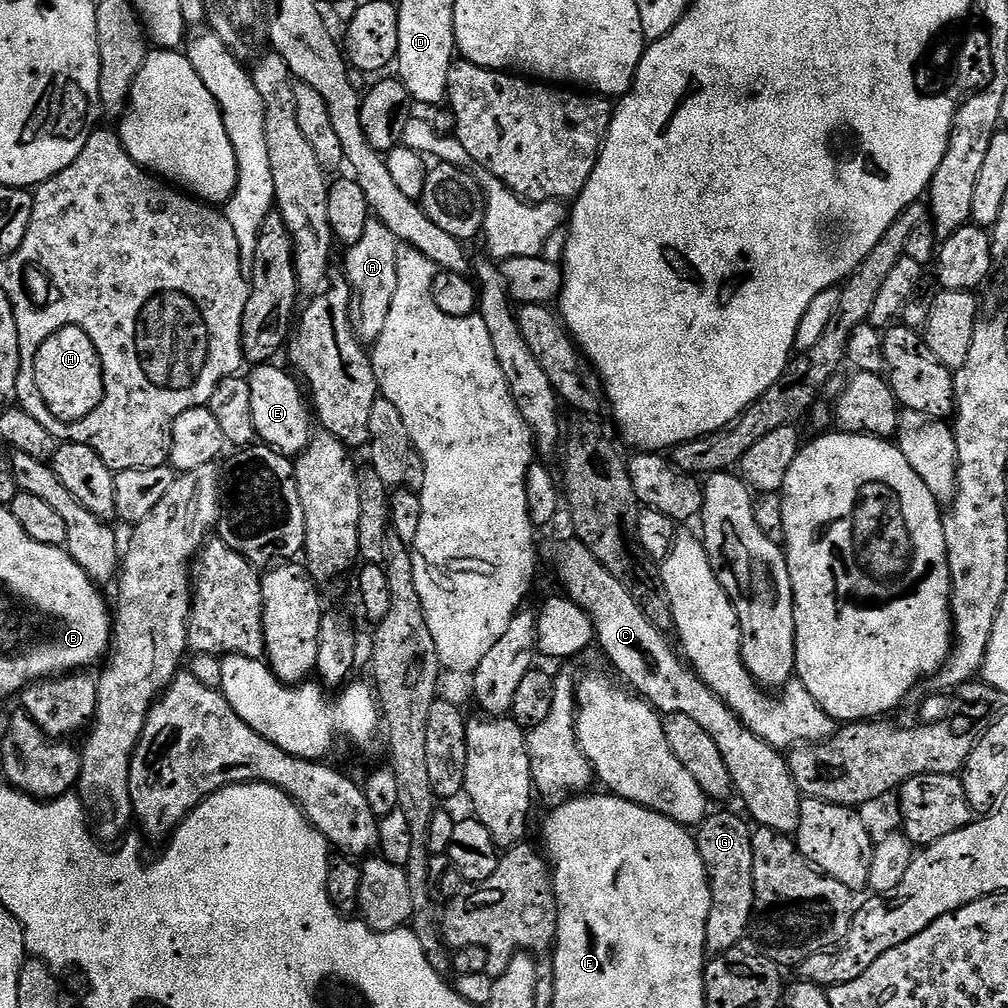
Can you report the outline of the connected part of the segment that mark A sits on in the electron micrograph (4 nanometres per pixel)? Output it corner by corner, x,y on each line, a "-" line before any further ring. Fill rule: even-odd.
369,218
366,222
366,230
362,233
362,238
358,238
358,242
354,242
347,249
348,257
344,260
342,276
343,279
347,280
352,295
350,298
350,322
354,334
368,346
375,344
377,338
382,334
382,330
386,327
386,318
390,314
390,302
394,302
394,290
398,290
397,247
396,236
390,234
390,230
386,230
386,226
382,226
380,220

